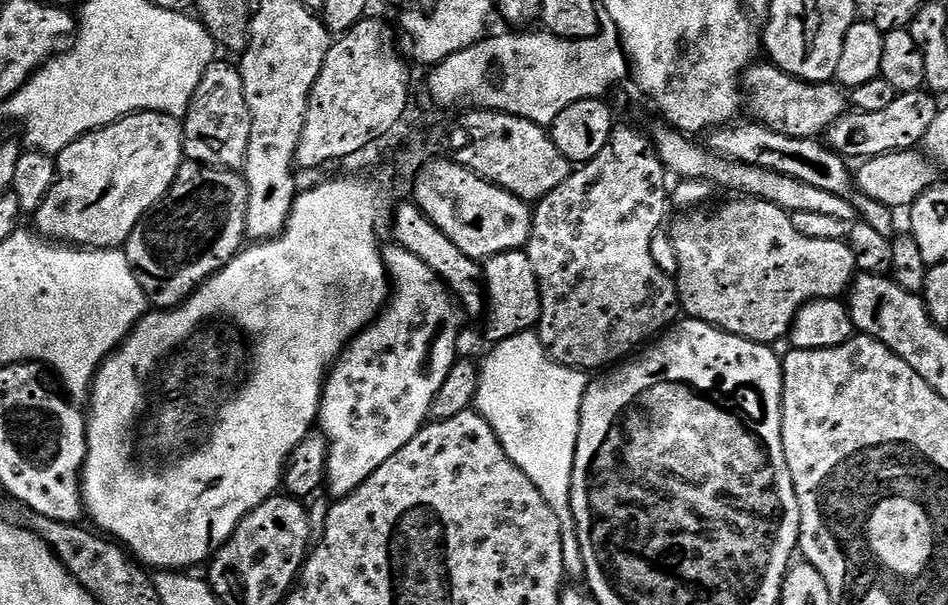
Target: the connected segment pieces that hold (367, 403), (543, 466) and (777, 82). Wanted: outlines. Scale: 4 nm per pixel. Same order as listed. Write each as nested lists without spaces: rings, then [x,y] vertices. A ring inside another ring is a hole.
[[[399,246],[391,247],[383,249],[384,267],[388,270],[390,281],[390,299],[384,305],[384,311],[367,328],[363,328],[340,353],[340,357],[336,359],[336,363],[332,365],[324,381],[324,397],[320,399],[318,428],[328,439],[329,446],[326,488],[327,491],[332,491],[333,497],[336,498],[349,496],[354,490],[358,490],[358,486],[362,486],[362,482],[366,482],[366,478],[370,478],[370,474],[374,474],[374,470],[378,470],[378,466],[382,466],[382,462],[386,462],[386,458],[394,458],[394,454],[398,454],[398,450],[402,450],[402,446],[406,446],[406,442],[410,442],[410,438],[418,435],[421,428],[429,423],[430,406],[434,402],[434,394],[438,394],[438,390],[442,390],[442,382],[446,382],[446,374],[450,374],[450,370],[456,365],[458,359],[456,343],[460,340],[460,320],[462,321],[460,305],[456,303],[452,293],[440,280],[440,276],[422,258],[418,258],[418,254],[412,254],[410,250]]]
[[[535,331],[523,332],[499,341],[496,348],[480,364],[480,385],[476,395],[475,411],[490,422],[494,434],[502,442],[510,462],[538,486],[542,498],[546,498],[546,506],[554,510],[562,530],[562,562],[564,571],[569,577],[583,581],[586,576],[582,546],[578,538],[578,526],[572,509],[572,475],[576,461],[576,447],[580,433],[580,407],[588,389],[590,380],[581,369],[567,368],[557,364],[548,357],[548,352],[542,346],[539,335]]]
[[[757,62],[745,68],[742,91],[747,107],[752,107],[751,115],[759,123],[778,134],[803,140],[823,137],[832,123],[844,115],[850,104],[845,89],[839,84],[815,84],[809,80],[800,80],[788,72],[783,72],[771,62]]]

